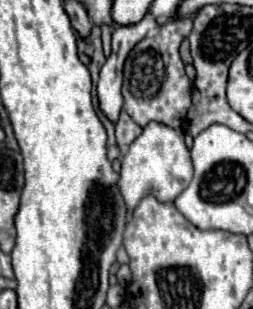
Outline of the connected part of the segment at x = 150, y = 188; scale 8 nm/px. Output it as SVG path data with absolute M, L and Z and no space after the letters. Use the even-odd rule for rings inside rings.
M150 122L142 130L142 134L128 146L128 152L122 158L122 170L118 180L120 194L128 210L134 210L138 202L148 194L152 194L158 202L174 202L174 198L190 184L192 164L190 164L190 152L182 136L184 136L182 130Z

